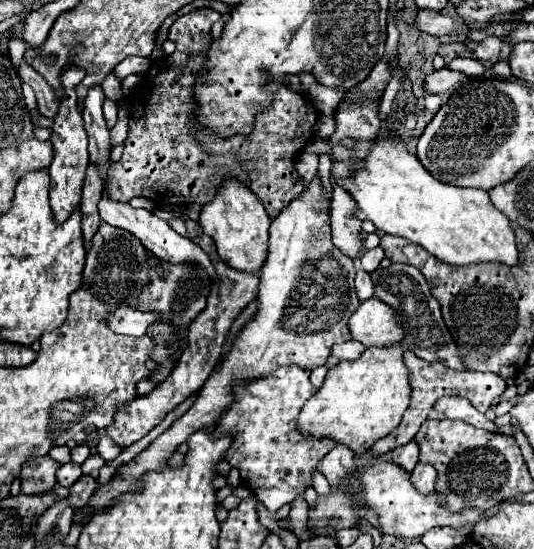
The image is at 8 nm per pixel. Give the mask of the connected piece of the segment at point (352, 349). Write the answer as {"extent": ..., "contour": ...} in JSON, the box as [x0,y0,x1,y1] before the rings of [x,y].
{"extent":[87,175,365,513],"contour":[[[315,175],[301,197],[297,197],[297,201],[291,201],[271,223],[269,255],[261,271],[257,315],[241,329],[217,373],[213,373],[201,387],[193,407],[163,435],[159,435],[145,451],[141,451],[129,465],[123,465],[117,477],[113,477],[107,485],[99,487],[93,493],[87,503],[93,513],[107,507],[109,501],[113,501],[117,495],[129,489],[133,491],[141,473],[163,469],[167,457],[179,443],[185,443],[193,431],[209,427],[219,417],[219,413],[233,403],[231,381],[265,377],[279,365],[297,365],[301,369],[313,371],[327,361],[329,351],[335,343],[339,345],[333,347],[333,357],[357,359],[363,353],[365,345],[353,341],[347,329],[347,321],[359,305],[353,277],[353,259],[345,257],[345,253],[341,253],[341,249],[337,249],[331,241],[329,201],[325,197],[319,175]]]}

